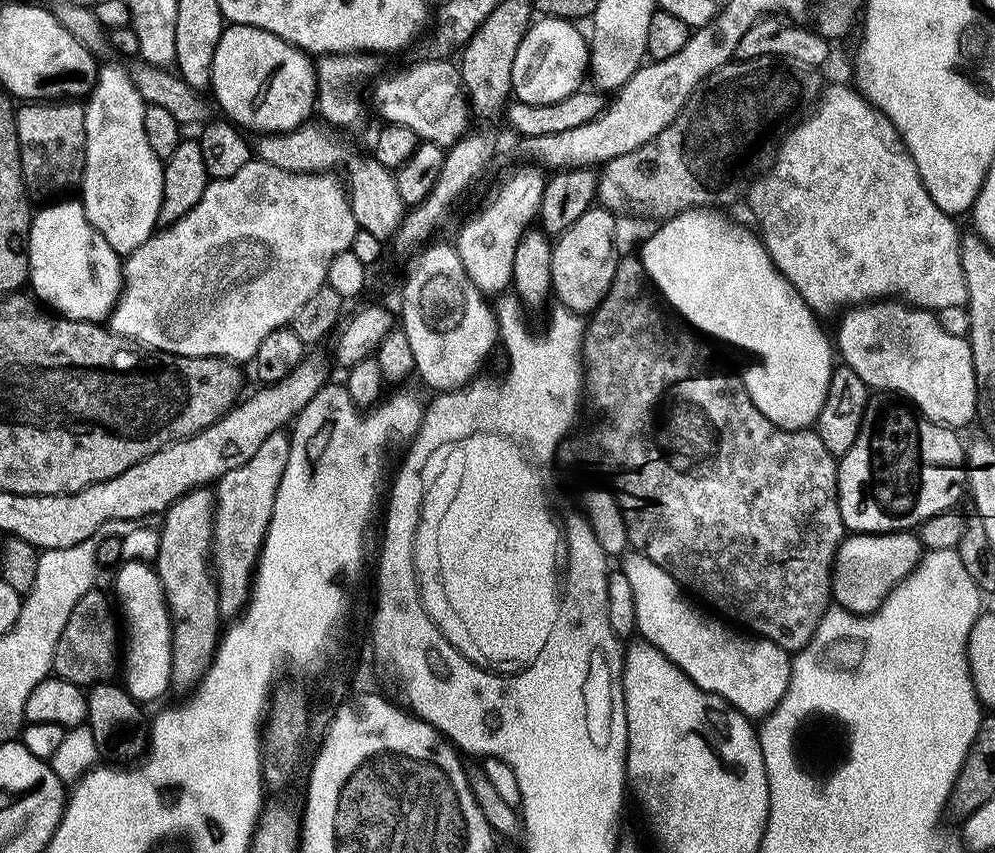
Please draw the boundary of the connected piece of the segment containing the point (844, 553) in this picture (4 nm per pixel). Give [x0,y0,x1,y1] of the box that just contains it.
[832,531,922,616]

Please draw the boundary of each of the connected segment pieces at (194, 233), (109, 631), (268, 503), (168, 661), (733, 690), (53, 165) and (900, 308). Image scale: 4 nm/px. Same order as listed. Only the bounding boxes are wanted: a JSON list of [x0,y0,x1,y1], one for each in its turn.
[[110,158,358,362],[54,590,118,686],[210,430,291,617],[115,560,172,702],[622,551,792,718],[15,102,84,198],[834,298,978,430]]

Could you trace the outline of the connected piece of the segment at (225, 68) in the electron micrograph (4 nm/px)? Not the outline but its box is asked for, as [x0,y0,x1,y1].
[210,24,316,134]

